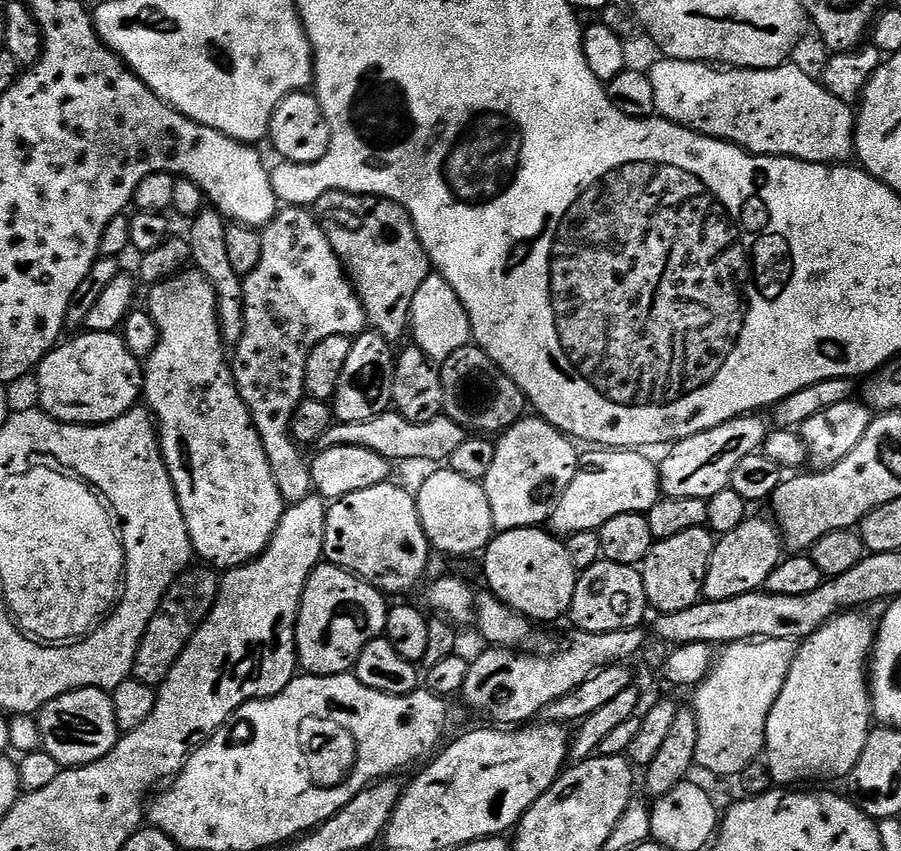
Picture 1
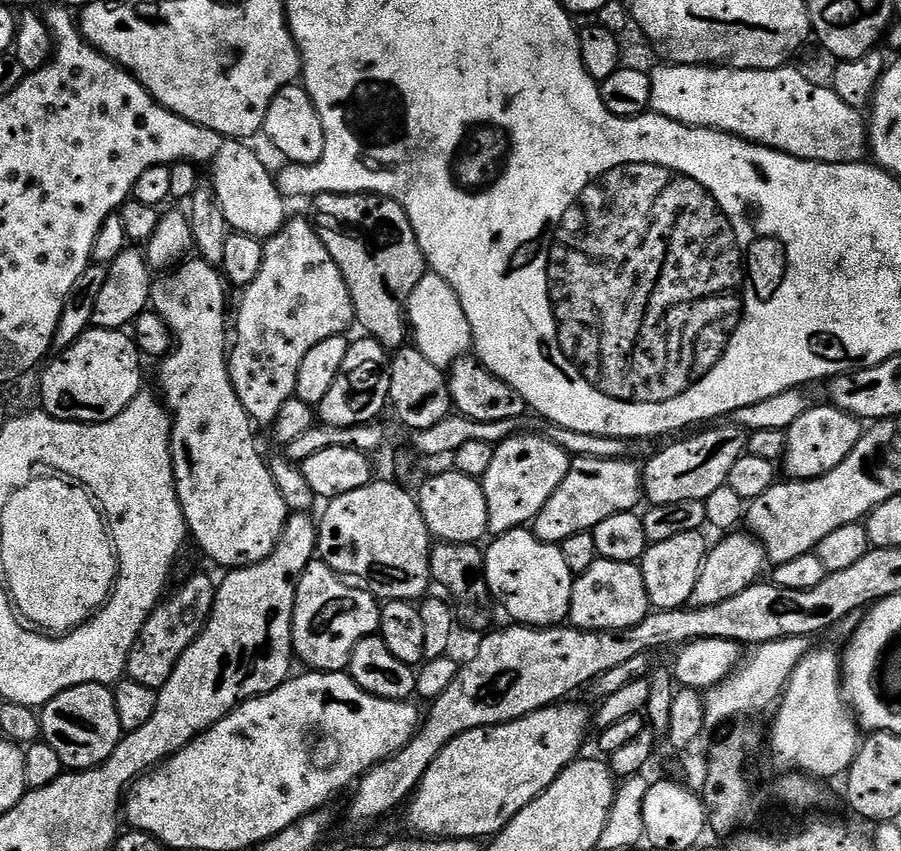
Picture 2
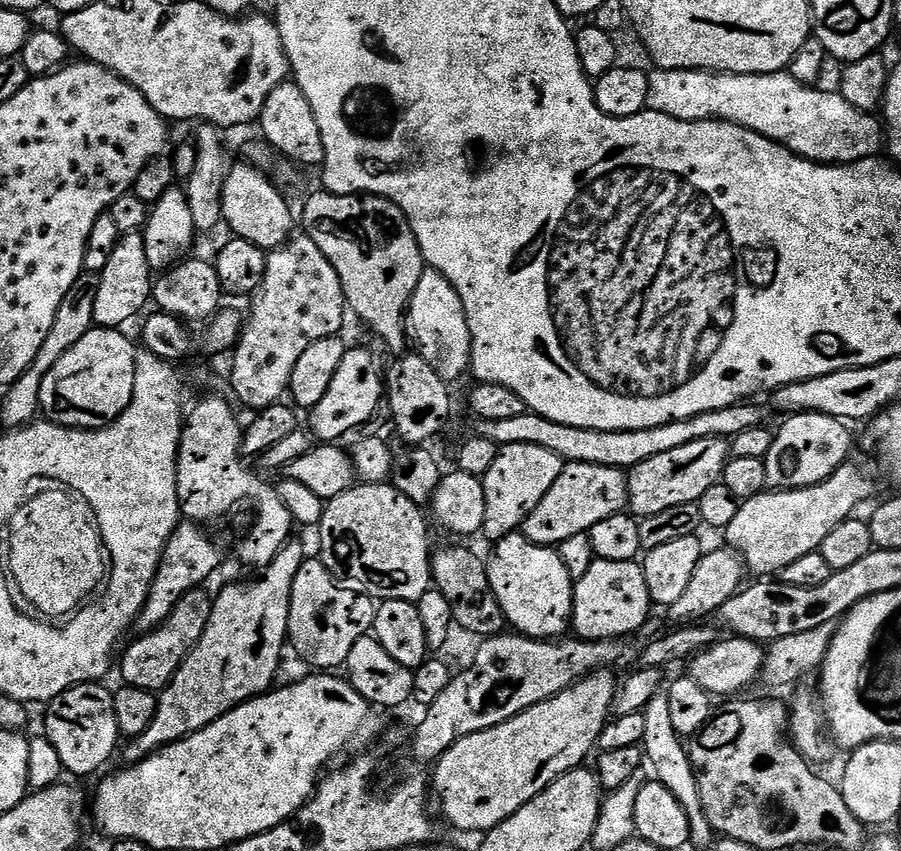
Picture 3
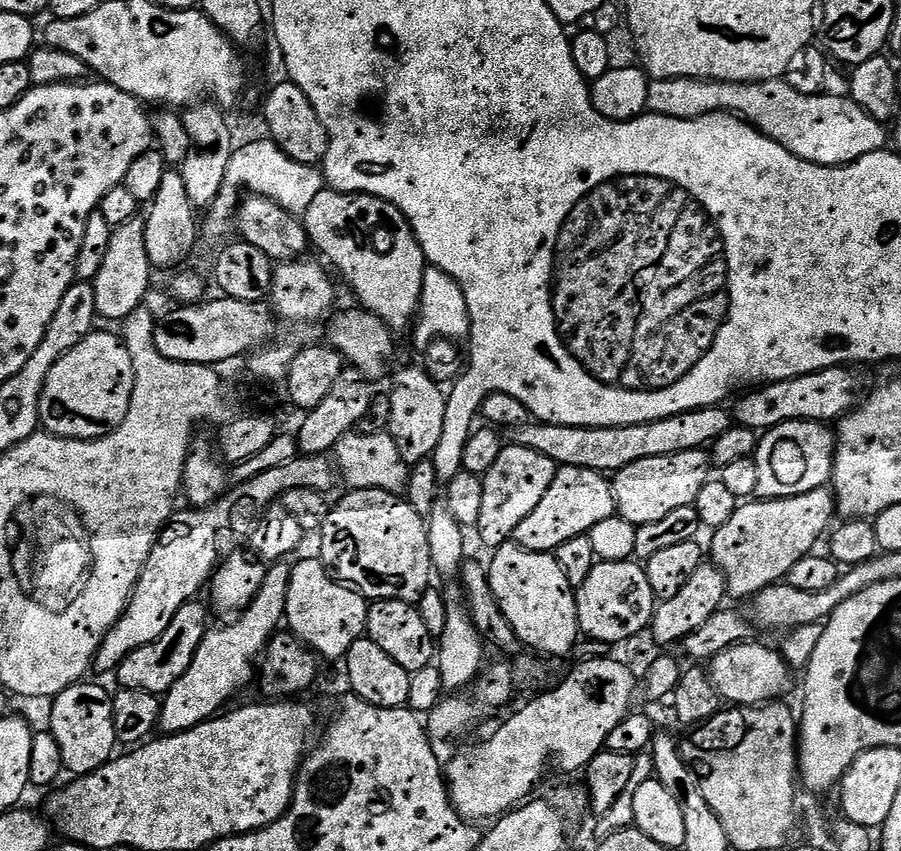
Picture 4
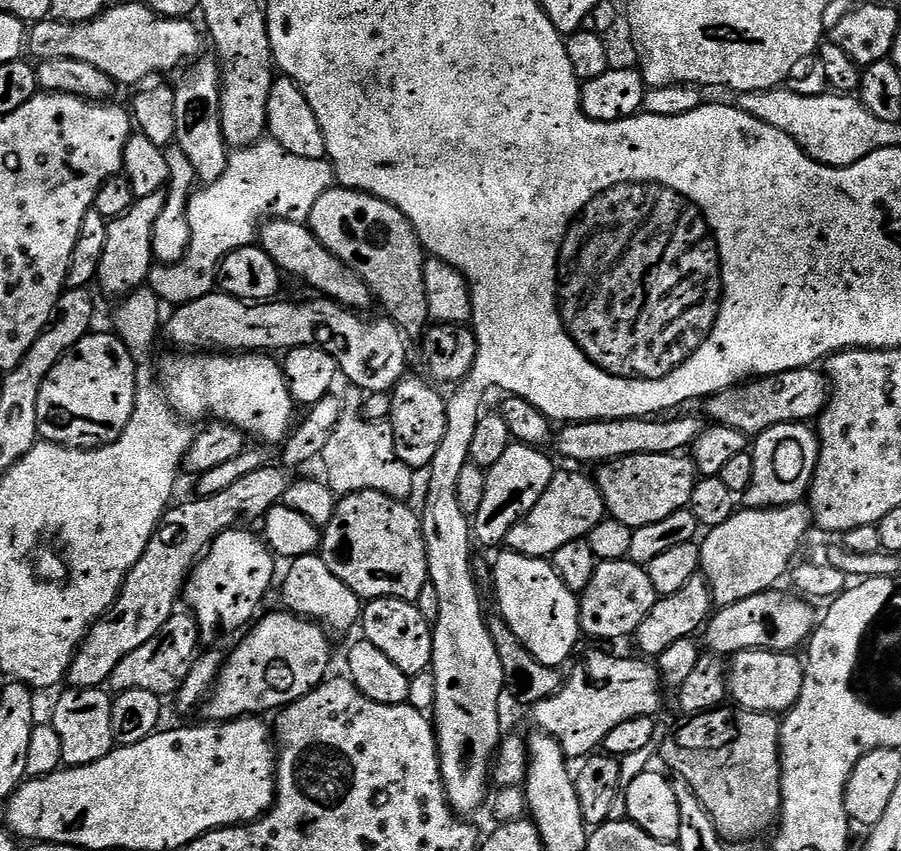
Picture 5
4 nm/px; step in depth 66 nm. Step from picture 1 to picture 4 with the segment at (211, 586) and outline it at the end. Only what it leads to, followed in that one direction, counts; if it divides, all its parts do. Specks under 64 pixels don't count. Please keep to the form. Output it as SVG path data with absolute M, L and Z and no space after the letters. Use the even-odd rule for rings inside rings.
M194 599L184 604L182 610L174 614L174 622L170 622L169 628L160 637L154 638L154 642L149 642L147 646L138 646L138 650L134 650L118 665L114 679L120 688L163 694L174 686L174 682L178 682L178 678L182 678L182 674L186 674L186 670L190 670L190 662L194 662L194 654L210 627L209 605L200 603L199 599Z

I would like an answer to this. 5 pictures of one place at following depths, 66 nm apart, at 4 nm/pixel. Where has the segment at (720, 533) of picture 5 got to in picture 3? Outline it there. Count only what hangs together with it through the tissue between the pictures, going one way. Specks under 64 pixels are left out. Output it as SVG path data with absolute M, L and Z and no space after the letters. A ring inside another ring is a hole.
M849 462L844 464L834 473L830 478L826 478L821 484L815 484L814 486L810 486L809 488L790 488L787 490L765 490L762 494L758 494L754 498L750 498L749 500L743 501L741 503L740 509L738 510L738 514L734 514L734 522L730 522L730 526L726 530L726 536L728 536L727 543L731 545L735 551L740 553L740 559L743 560L745 569L749 573L752 572L753 577L756 578L772 578L775 577L779 572L783 570L786 566L790 566L790 562L798 562L798 558L803 558L804 555L810 554L811 552L818 552L820 548L823 546L823 543L826 540L826 536L830 534L835 527L838 527L844 520L853 519L856 507L859 506L863 500L868 500L872 496L872 480L867 476L864 472L859 472L858 469L854 466L855 463Z

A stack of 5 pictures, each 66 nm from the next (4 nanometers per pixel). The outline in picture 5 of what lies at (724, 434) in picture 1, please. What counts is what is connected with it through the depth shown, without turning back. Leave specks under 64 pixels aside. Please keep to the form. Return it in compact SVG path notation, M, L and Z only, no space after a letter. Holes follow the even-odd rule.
M634 454L626 458L609 460L595 469L594 479L604 499L604 507L611 519L622 522L622 526L638 529L650 526L650 522L662 522L662 518L688 507L698 479L695 460L684 454Z

